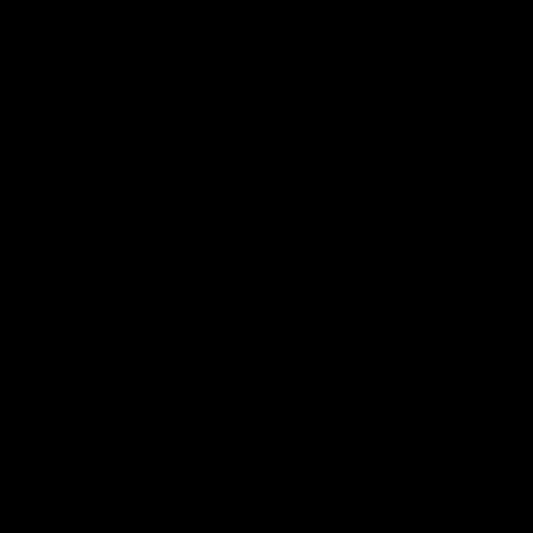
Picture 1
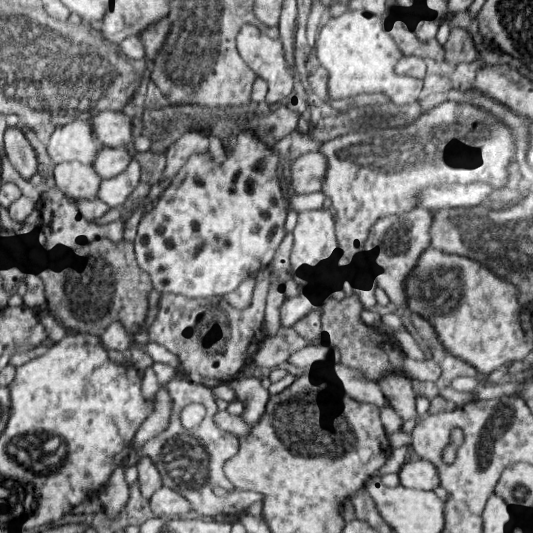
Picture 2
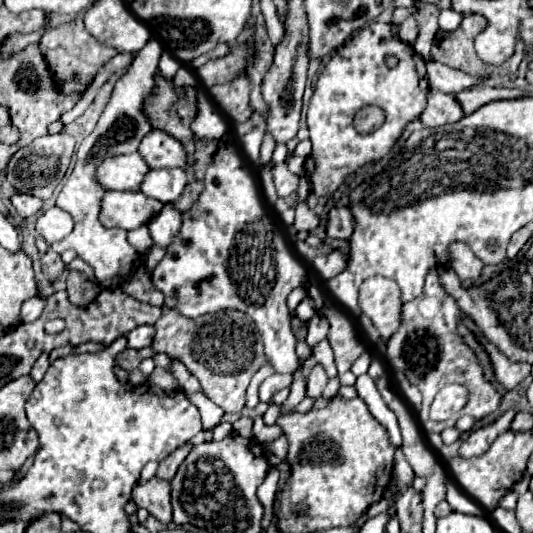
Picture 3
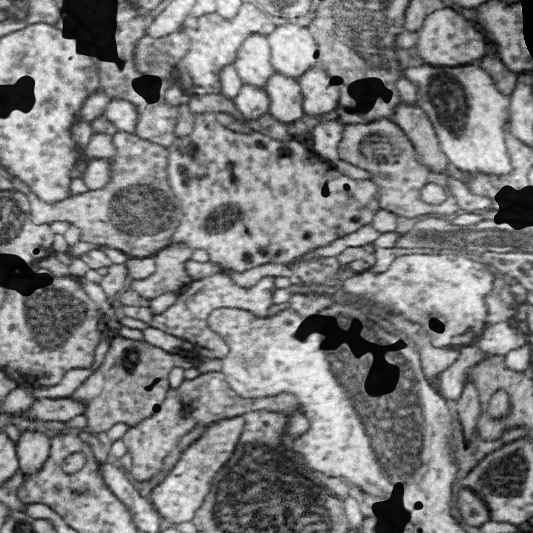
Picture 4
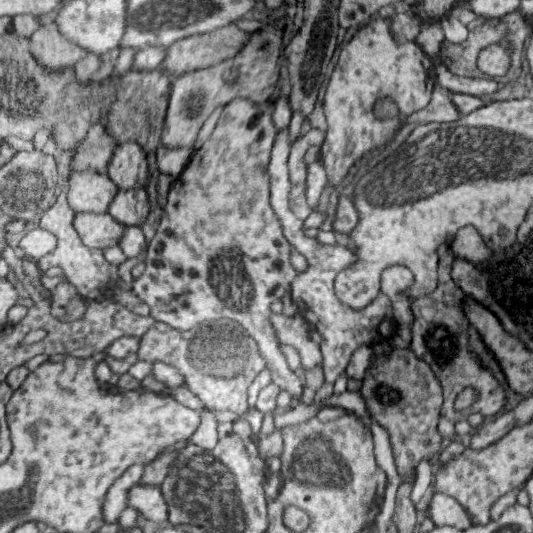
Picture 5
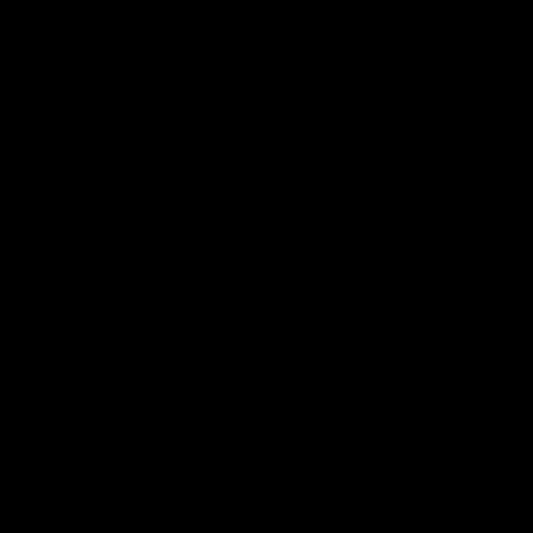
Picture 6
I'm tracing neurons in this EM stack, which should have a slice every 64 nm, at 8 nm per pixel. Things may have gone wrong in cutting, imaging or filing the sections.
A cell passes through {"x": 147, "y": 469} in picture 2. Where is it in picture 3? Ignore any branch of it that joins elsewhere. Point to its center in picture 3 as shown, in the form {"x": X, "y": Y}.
{"x": 167, "y": 470}

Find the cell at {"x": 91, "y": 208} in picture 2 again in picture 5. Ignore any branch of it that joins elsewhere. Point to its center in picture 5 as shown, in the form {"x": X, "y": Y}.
{"x": 114, "y": 256}

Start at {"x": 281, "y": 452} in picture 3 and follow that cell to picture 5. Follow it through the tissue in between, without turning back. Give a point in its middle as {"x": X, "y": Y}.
{"x": 272, "y": 445}

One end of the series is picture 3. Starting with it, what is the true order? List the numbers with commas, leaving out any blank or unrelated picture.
3, 5, 4, 2

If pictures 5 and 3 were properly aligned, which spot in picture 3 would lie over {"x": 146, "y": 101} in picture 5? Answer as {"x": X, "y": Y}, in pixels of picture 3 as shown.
{"x": 167, "y": 96}

